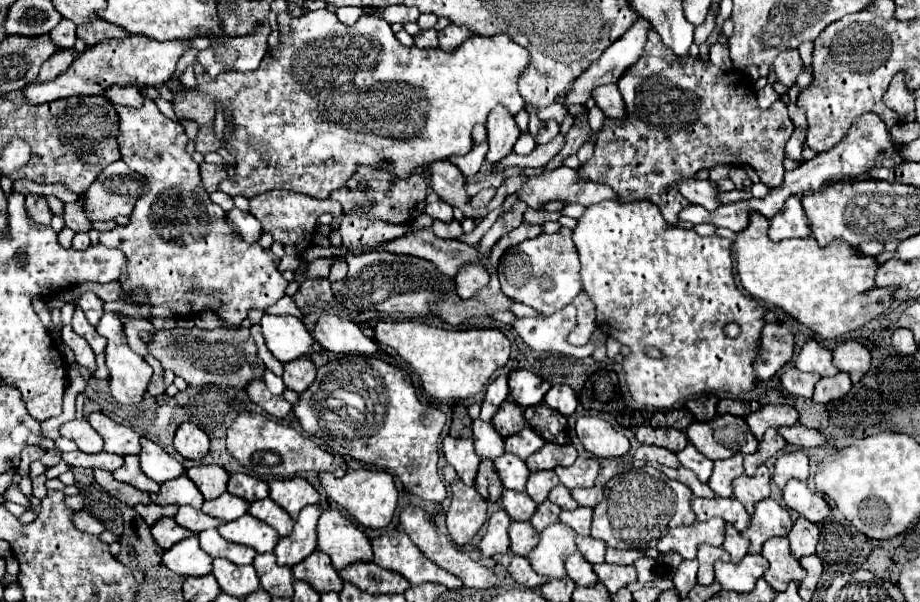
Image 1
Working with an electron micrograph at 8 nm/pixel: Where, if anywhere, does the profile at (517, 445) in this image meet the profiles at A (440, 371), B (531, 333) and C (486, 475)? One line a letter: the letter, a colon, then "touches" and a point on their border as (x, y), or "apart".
A: apart
B: apart
C: apart

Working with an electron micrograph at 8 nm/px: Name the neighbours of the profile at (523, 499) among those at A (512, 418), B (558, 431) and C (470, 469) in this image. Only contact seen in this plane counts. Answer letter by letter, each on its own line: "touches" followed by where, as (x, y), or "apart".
A: apart
B: apart
C: apart

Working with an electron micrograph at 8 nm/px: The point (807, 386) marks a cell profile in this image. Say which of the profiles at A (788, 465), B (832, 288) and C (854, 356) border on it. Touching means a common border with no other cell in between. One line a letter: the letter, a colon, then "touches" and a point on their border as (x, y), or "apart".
A: apart
B: apart
C: apart

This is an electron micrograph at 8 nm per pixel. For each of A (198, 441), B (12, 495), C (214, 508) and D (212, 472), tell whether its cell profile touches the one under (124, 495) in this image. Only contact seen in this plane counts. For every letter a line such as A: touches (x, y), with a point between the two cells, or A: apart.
A: apart
B: apart
C: apart
D: apart

